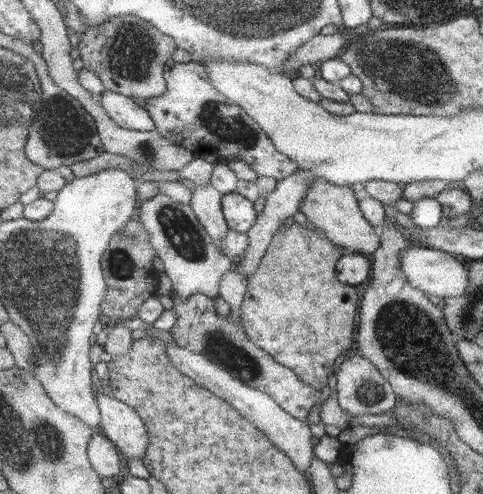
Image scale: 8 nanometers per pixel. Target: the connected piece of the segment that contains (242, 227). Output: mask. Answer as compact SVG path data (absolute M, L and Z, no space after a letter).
M237 192L224 195L222 210L230 230L245 234L256 226L259 213L255 203L245 195Z

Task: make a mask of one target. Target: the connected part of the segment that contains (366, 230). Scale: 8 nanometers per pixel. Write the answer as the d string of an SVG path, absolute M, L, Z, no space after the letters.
M317 177L311 184L304 204L300 207L302 212L327 238L337 246L345 248L346 254L360 252L361 254L373 254L381 246L382 239L371 223L365 219L360 208L360 202L355 198L355 192L351 186L339 186L325 178Z

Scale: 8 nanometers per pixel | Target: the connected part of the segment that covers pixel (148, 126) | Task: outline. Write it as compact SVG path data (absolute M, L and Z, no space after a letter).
M106 90L100 96L100 102L109 117L119 126L138 132L153 132L157 128L148 110L135 104L130 97Z

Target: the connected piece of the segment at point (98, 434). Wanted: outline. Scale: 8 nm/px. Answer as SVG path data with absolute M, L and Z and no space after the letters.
M96 431L91 438L88 453L93 468L103 477L117 477L121 472L121 456L117 445L102 431Z

